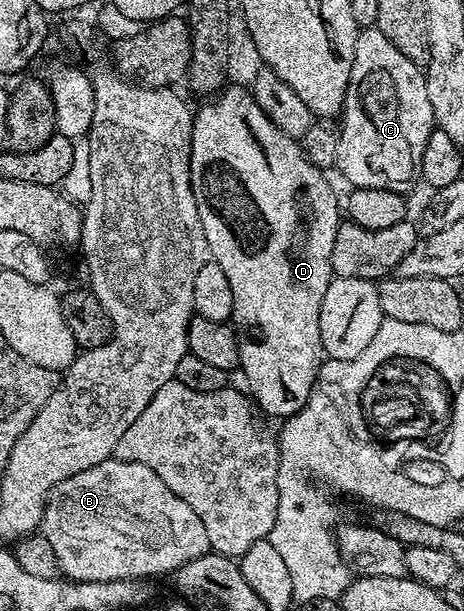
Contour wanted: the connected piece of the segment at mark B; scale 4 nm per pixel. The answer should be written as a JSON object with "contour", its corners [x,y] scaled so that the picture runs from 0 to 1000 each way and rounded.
{"contour":[[[246,751],[209,758],[183,771],[166,771],[166,777],[140,784],[131,791],[123,791],[123,797],[114,797],[114,804],[101,813],[101,828],[93,838],[88,876],[97,882],[106,882],[106,895],[114,895],[114,908],[123,908],[129,939],[155,951],[211,951],[220,954],[226,951],[328,948],[325,944],[338,943],[341,938],[369,941],[399,921],[442,908],[455,899],[455,884],[450,876],[442,876],[442,861],[433,858],[433,849],[425,849],[425,836],[416,836],[416,830],[407,830],[407,823],[399,823],[399,817],[390,817],[390,810],[373,810],[373,804],[364,804],[364,797],[356,797],[356,791],[347,791],[347,777],[338,777],[338,771],[313,764],[313,758],[278,758]]]}

